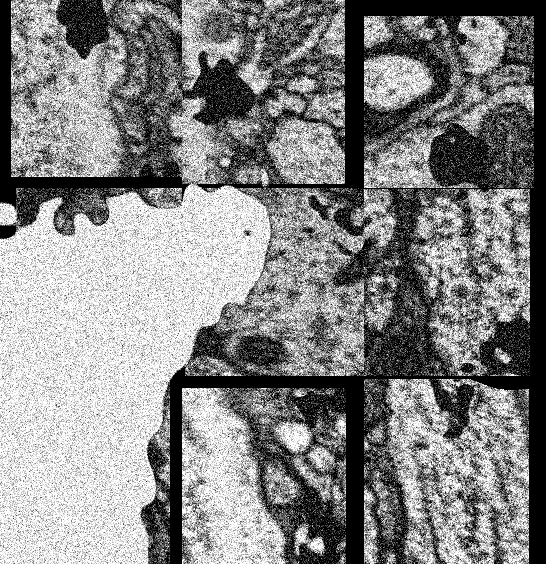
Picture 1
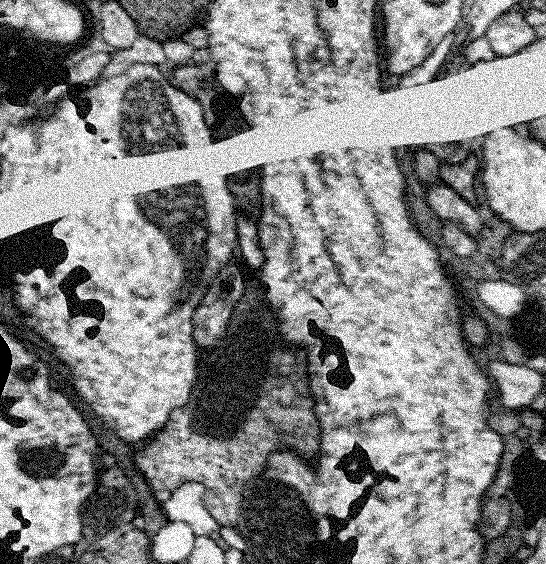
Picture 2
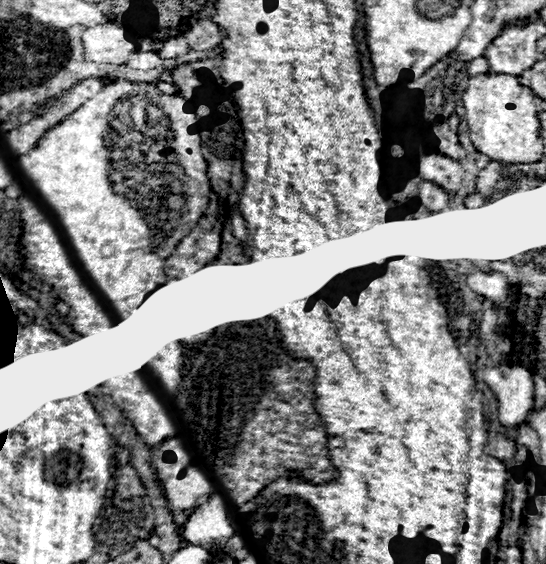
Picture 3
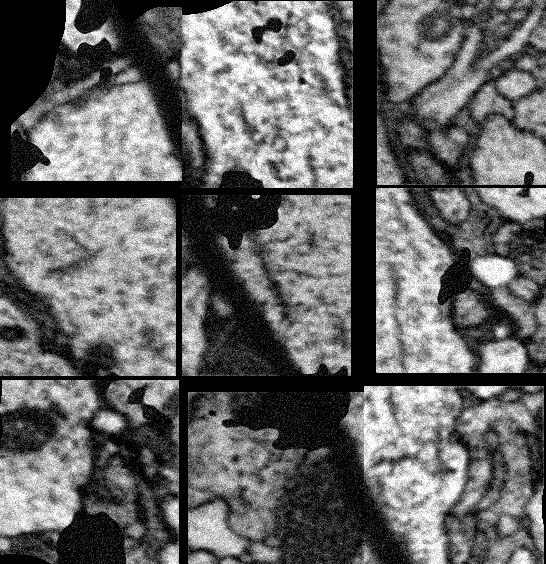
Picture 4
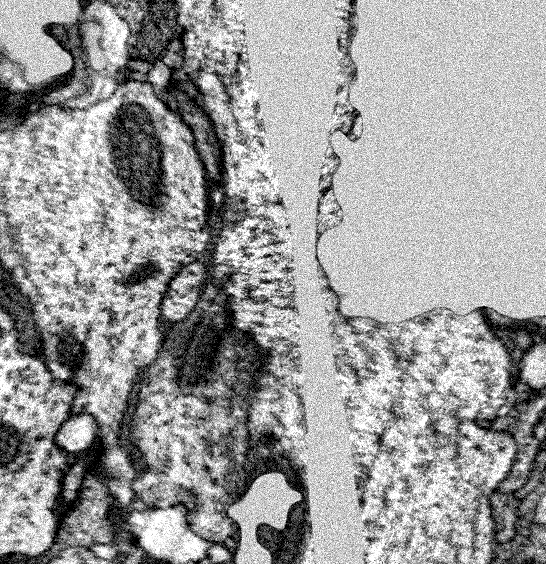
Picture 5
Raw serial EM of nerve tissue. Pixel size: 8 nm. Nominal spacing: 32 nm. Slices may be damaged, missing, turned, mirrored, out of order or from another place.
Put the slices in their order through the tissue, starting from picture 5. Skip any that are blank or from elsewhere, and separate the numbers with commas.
5, 1, 4, 2, 3

